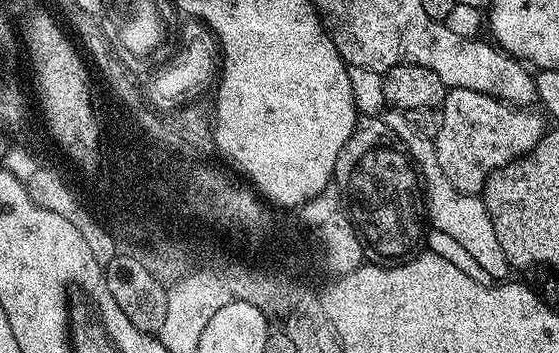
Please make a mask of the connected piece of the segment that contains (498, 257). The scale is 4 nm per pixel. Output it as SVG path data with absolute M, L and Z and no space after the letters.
M418 138L417 147L421 157L421 167L425 177L427 191L427 218L432 229L446 233L455 240L463 252L490 280L505 280L510 277L511 267L503 248L499 244L499 236L495 236L495 224L491 224L491 216L487 212L484 201L473 194L461 194L441 175L433 153L433 142L428 138Z

